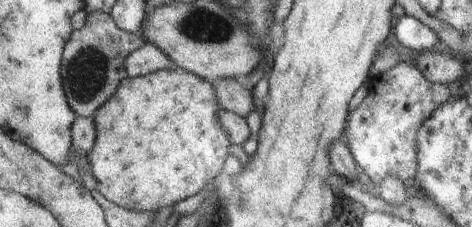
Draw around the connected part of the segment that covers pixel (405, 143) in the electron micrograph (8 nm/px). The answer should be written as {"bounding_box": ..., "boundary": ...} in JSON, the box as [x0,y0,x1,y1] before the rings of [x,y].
{"bounding_box":[343,64,451,189],"boundary":[[[396,64],[386,74],[375,76],[369,81],[369,90],[362,104],[348,116],[343,141],[350,149],[354,162],[366,173],[370,180],[380,184],[380,179],[394,172],[407,187],[412,189],[412,182],[418,166],[416,152],[416,132],[424,122],[444,102],[451,100],[447,85],[432,83],[416,68],[416,64]]]}

